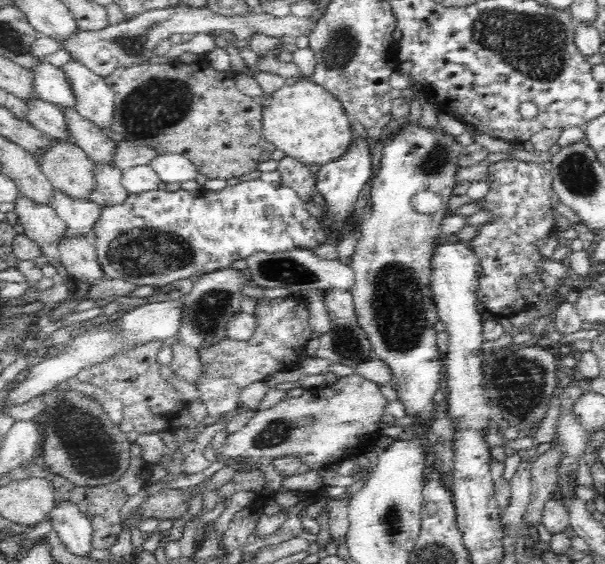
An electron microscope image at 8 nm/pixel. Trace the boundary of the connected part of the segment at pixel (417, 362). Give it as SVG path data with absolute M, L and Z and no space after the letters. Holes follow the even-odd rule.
M418 123L417 124L404 124L396 134L392 134L389 138L385 138L383 141L383 150L380 160L380 168L378 173L373 175L371 181L371 191L370 191L370 200L371 200L371 216L365 220L365 224L361 226L361 238L359 238L359 244L357 244L357 250L350 257L349 266L352 268L355 274L355 284L352 287L352 299L354 300L354 313L356 316L356 323L363 329L364 334L368 338L368 343L371 345L372 351L375 354L375 357L379 360L382 360L388 370L390 370L390 386L395 389L399 400L404 406L404 414L407 416L413 416L415 418L415 426L417 426L417 437L414 438L418 444L418 447L424 454L429 454L431 452L431 446L429 440L427 440L427 430L431 430L433 426L433 420L437 418L437 403L433 402L433 395L437 390L441 389L439 384L441 384L441 362L440 360L443 356L438 351L438 346L436 343L437 340L437 331L433 328L437 322L439 322L438 312L435 306L435 301L433 300L433 293L430 287L430 280L432 276L432 268L430 267L430 262L435 250L434 242L439 236L440 226L442 220L448 215L448 202L449 198L452 195L452 190L455 186L454 174L459 170L457 166L457 155L463 145L460 144L453 138L451 134L443 132L442 128L439 130L429 130L429 128L422 128ZM421 190L433 190L436 194L441 197L442 203L439 210L434 213L419 213L411 205L411 198L421 192Z

